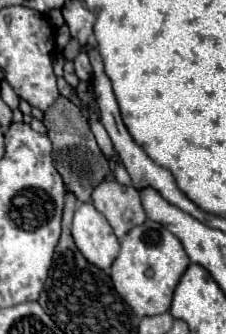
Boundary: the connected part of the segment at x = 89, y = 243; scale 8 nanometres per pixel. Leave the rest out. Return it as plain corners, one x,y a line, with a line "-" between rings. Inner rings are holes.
81,203
75,211
73,239
83,257
99,269
109,269
119,253
119,239
91,203

